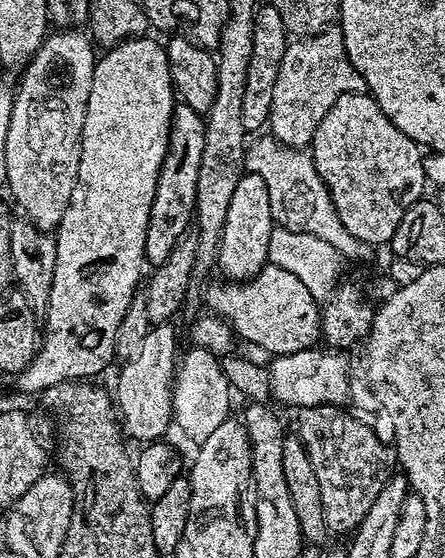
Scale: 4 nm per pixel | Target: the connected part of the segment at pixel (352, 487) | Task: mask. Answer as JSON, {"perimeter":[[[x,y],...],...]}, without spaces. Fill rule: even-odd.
{"perimeter":[[[313,405],[298,409],[296,415],[296,435],[304,443],[320,483],[326,526],[331,534],[349,534],[357,529],[364,515],[368,515],[372,503],[376,503],[376,497],[392,476],[392,457],[387,442],[381,441],[365,420],[337,405]]]}

